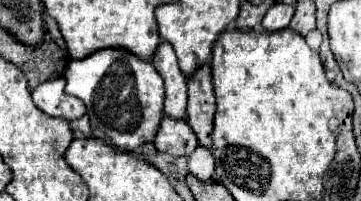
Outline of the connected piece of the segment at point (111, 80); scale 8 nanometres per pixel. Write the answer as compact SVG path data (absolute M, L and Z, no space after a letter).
M100 50L96 54L90 54L82 60L72 60L64 72L66 78L66 94L80 98L88 108L90 124L98 130L102 130L116 148L120 150L138 150L142 144L152 142L160 118L164 114L164 82L152 62L144 62L142 58L134 58L134 54L128 54L128 50Z

